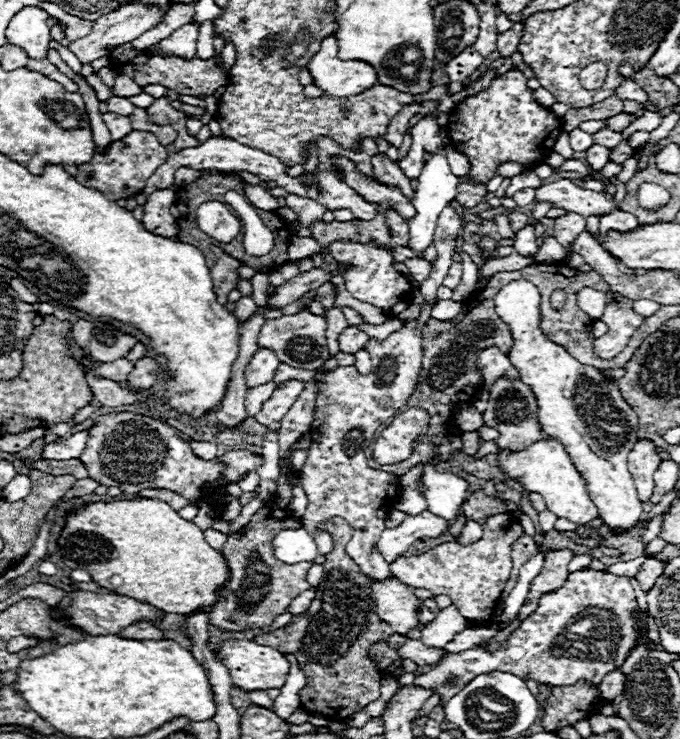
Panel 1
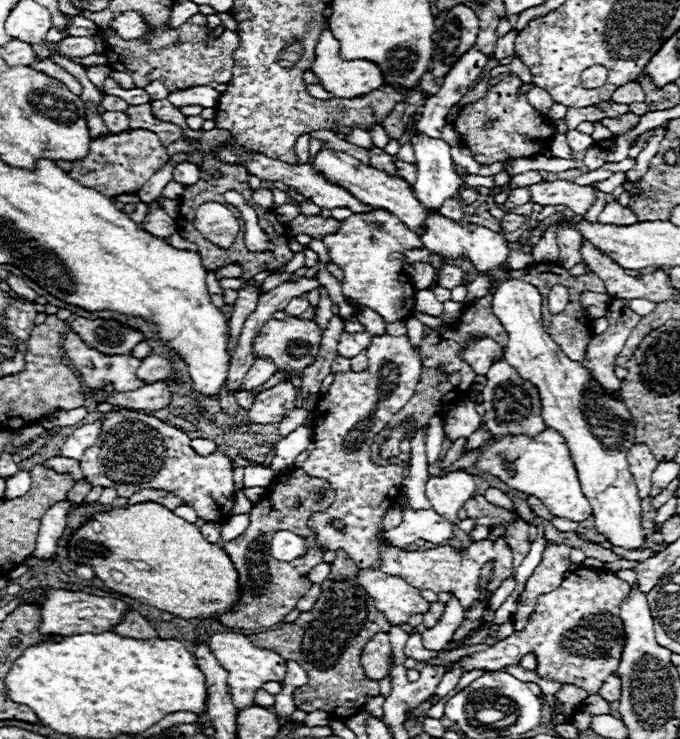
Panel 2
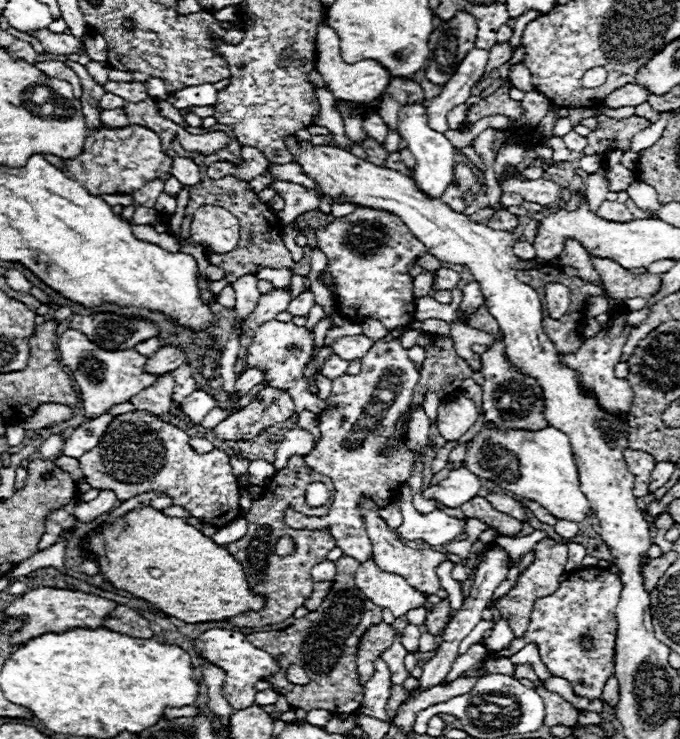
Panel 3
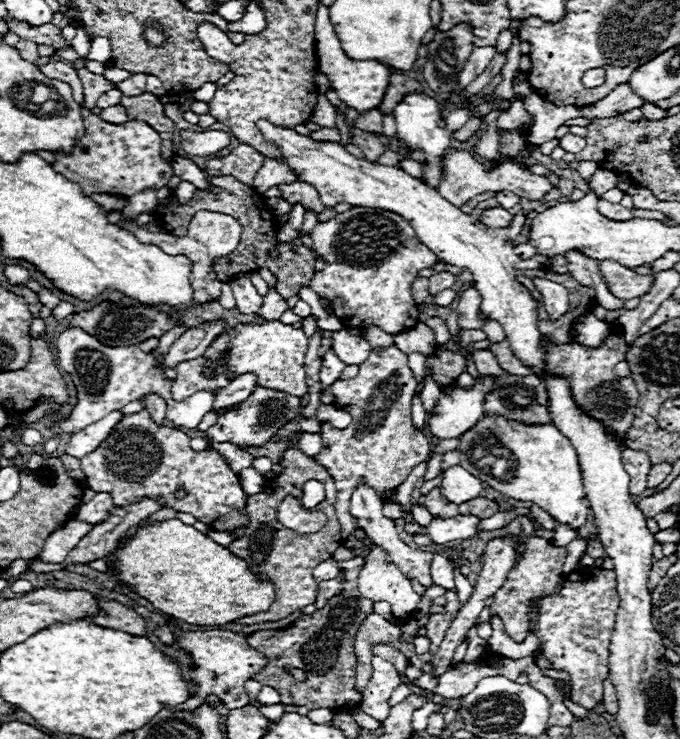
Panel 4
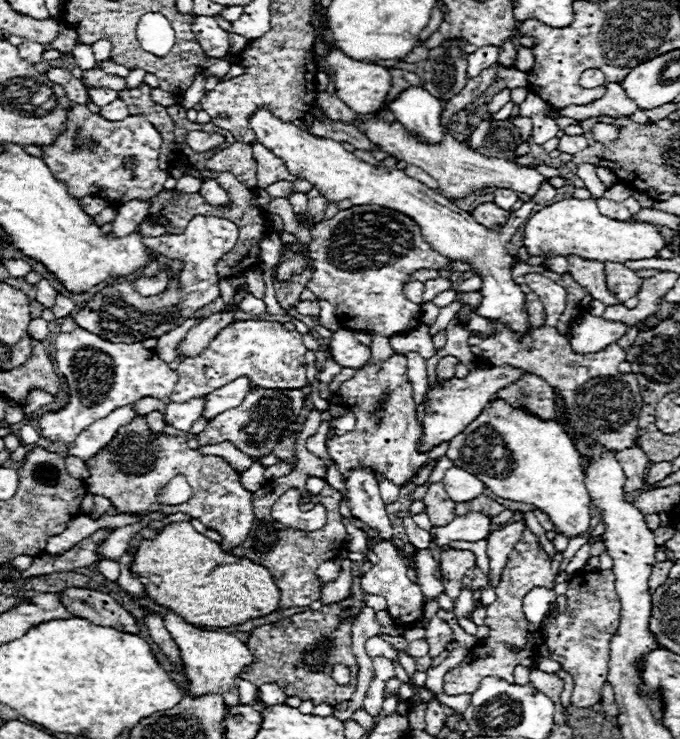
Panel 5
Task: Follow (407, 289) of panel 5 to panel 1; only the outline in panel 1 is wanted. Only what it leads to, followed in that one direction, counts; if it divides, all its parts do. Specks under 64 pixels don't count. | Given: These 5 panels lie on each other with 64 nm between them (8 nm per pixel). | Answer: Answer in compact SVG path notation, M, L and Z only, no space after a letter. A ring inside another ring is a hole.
M412 258L412 260L406 260L404 264L412 272L412 278L416 280L416 284L422 284L430 276L430 262L426 262L422 258Z

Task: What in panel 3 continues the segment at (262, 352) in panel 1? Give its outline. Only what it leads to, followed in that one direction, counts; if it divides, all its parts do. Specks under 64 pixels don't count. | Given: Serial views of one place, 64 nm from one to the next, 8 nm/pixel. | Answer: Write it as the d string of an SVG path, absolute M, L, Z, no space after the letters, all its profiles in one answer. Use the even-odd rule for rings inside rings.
M256 368L246 370L246 372L236 380L234 390L236 390L238 396L246 396L246 394L248 394L254 386L258 386L262 380L264 380L264 372L260 372L260 370L256 370Z

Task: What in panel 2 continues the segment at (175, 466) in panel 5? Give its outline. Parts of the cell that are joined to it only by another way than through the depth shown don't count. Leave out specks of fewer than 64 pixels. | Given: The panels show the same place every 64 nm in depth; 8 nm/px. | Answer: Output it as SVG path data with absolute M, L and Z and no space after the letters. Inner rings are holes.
M136 410L108 414L96 444L80 458L80 466L92 486L114 488L120 498L132 496L132 492L144 488L168 490L174 496L180 496L180 500L194 508L198 518L206 522L226 524L232 518L234 480L230 458L218 450L210 456L196 454L190 448L190 438L182 430L152 414Z

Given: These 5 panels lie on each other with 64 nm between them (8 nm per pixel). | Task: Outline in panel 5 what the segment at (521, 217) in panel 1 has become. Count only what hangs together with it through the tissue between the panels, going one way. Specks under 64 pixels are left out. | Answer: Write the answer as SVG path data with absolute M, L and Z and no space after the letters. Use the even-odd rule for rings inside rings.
M492 202L478 204L470 214L478 224L484 224L484 228L504 224L508 220L508 216L510 216L510 212L504 212L502 208L496 208L496 204L492 204Z

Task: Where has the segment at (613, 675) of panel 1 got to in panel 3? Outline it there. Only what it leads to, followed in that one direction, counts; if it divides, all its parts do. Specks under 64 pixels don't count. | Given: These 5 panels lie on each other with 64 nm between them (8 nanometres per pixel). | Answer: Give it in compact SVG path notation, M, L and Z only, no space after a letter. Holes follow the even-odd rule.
M608 678L608 680L604 682L602 700L604 700L604 704L616 708L616 704L618 704L618 680L616 680L616 678Z

